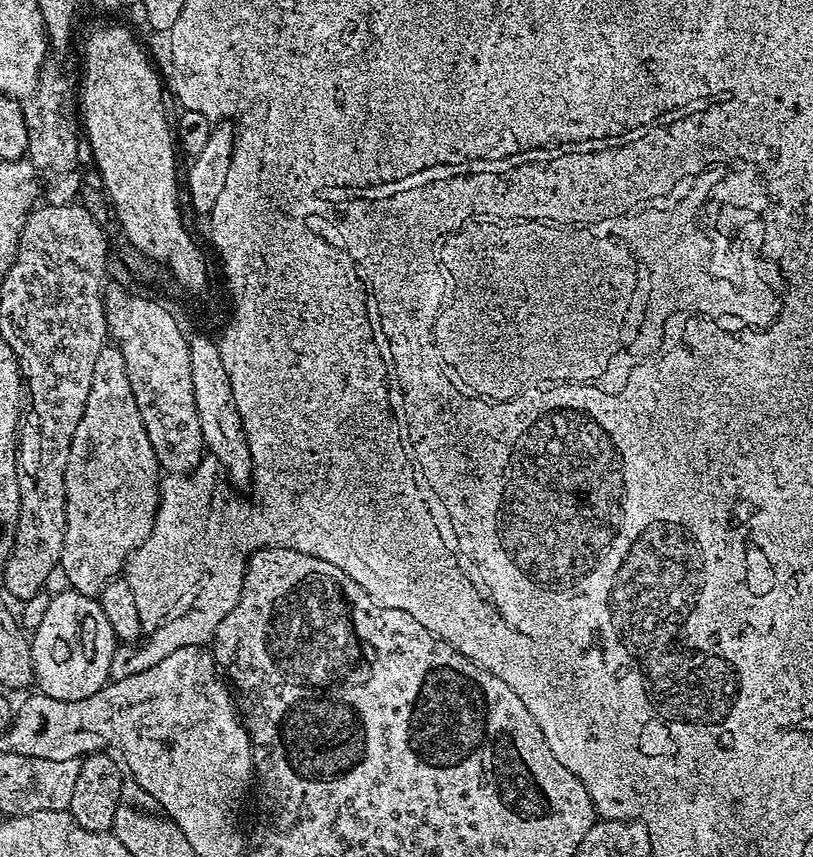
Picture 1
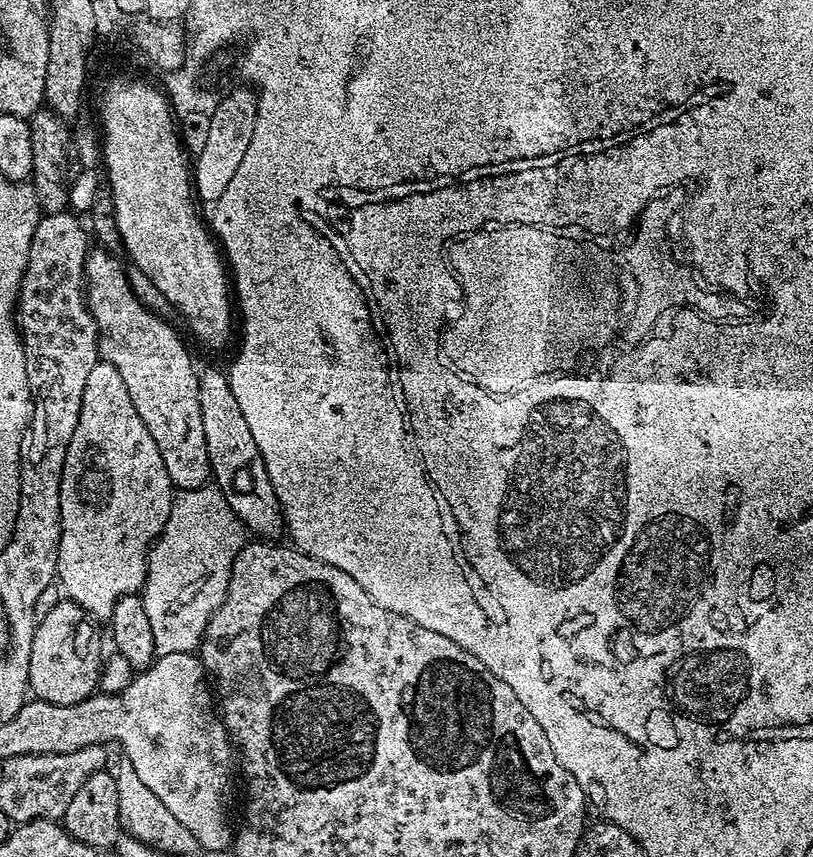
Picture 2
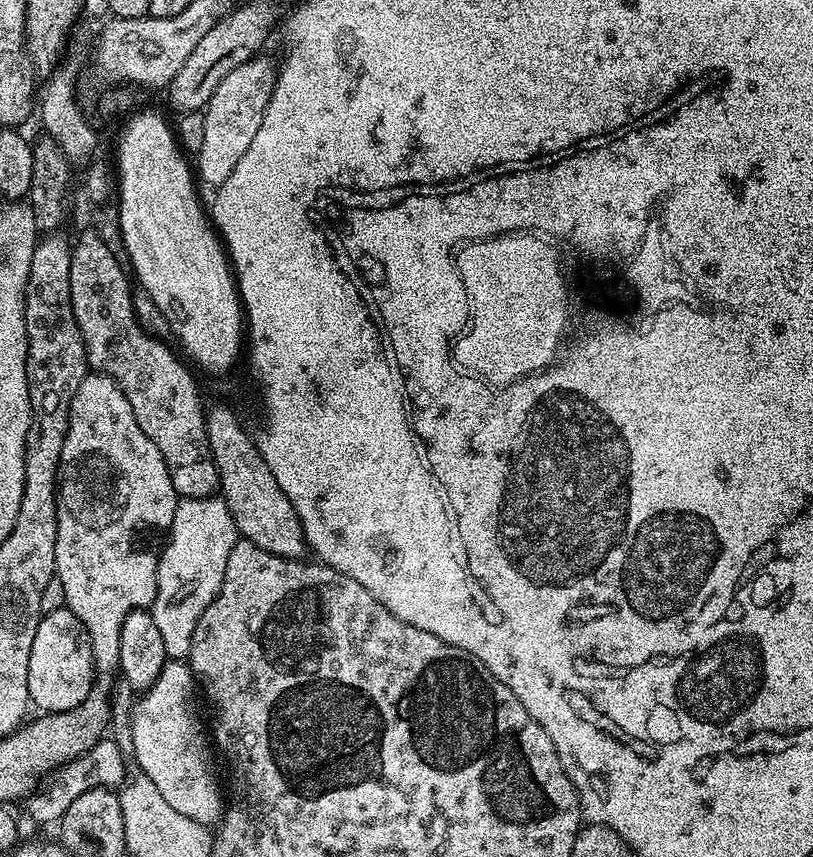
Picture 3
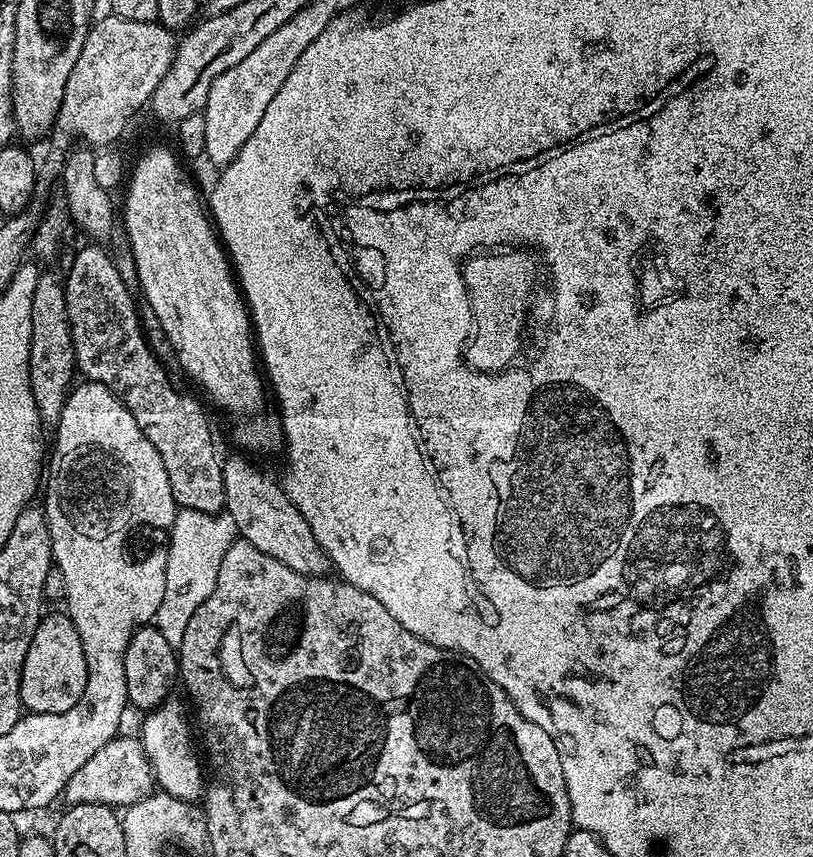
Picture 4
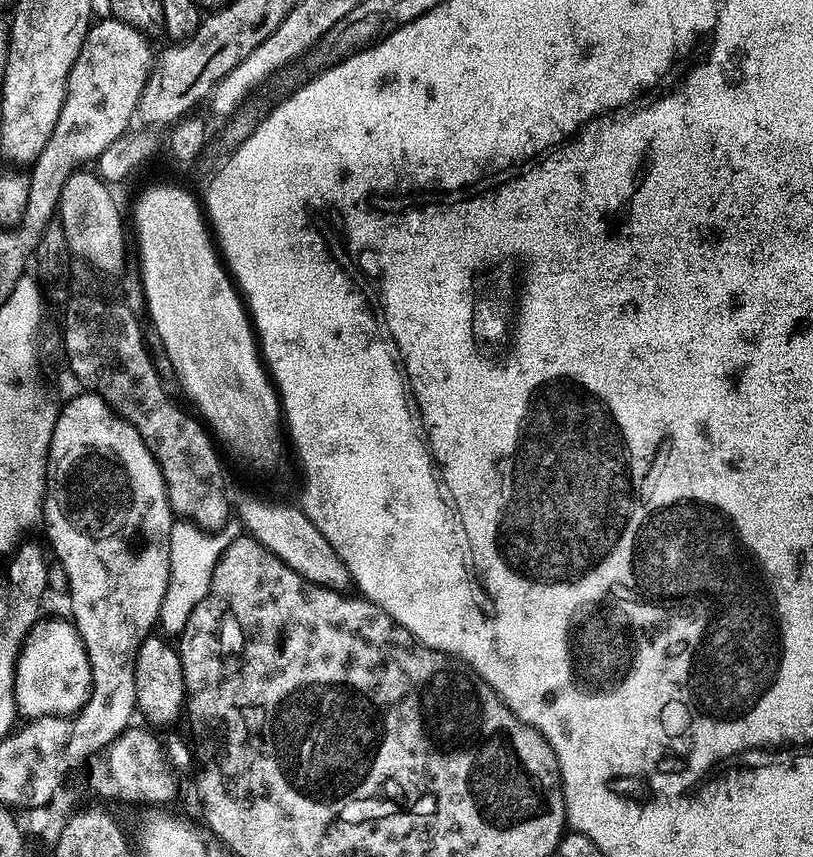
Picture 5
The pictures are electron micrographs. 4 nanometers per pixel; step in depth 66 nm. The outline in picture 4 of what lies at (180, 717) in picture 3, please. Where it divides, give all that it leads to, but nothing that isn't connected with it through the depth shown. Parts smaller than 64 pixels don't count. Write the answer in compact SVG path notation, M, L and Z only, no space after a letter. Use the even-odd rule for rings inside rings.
M172 698L159 708L151 709L145 716L148 717L145 718L140 732L138 731L138 739L144 743L144 748L148 751L148 760L152 764L152 771L159 787L179 800L199 801L206 787L206 772L198 752L196 757L196 752L192 749L194 732L190 727L189 717L188 720L184 717L183 706Z

